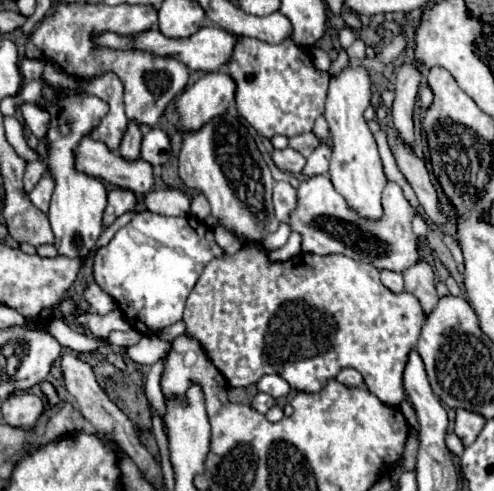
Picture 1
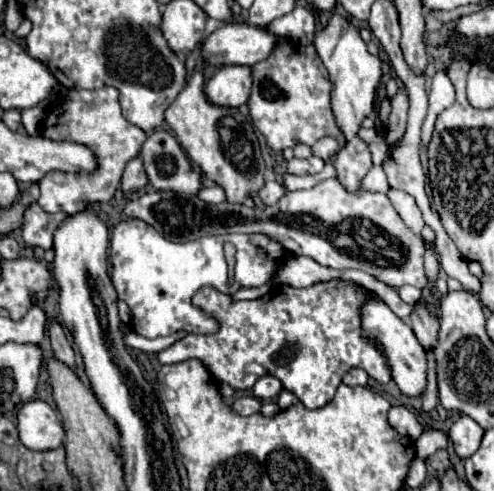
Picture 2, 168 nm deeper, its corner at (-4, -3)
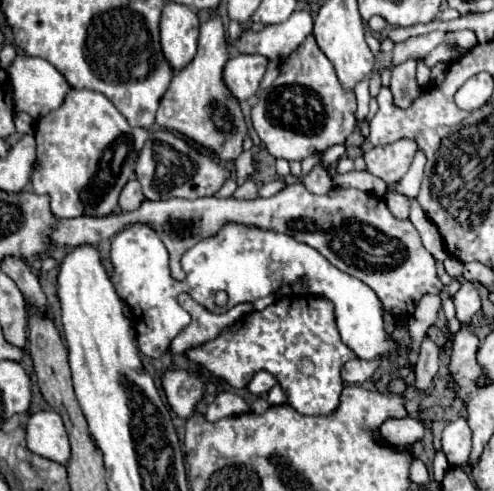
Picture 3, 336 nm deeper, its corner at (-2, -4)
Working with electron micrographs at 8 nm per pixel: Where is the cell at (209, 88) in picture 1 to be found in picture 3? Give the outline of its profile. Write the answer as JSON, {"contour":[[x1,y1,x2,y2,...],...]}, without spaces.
{"contour":[[238,54,230,58,224,66,224,84,238,98,238,102,254,98,262,76,266,72,268,60,258,54]]}

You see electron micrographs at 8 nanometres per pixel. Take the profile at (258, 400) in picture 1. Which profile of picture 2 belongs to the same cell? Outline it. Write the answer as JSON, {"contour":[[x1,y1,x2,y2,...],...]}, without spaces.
{"contour":[[240,397,240,399,234,401,232,407,234,407,236,413,240,413,240,415,254,415,254,413,260,411,262,401,256,399,256,397]]}

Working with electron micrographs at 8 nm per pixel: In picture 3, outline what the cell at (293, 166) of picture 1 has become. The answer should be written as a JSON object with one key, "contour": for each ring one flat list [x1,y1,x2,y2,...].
{"contour":[[314,168,308,176,302,178,302,184,312,192,312,194,326,194,330,188,332,188,332,180,330,180,330,174,322,168]]}

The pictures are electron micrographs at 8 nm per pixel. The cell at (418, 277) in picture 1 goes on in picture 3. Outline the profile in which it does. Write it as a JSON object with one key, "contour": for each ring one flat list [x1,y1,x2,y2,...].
{"contour":[[424,338,422,348,420,348,420,356,418,356,418,364,414,368,414,374,416,374,414,386,418,392,430,390,432,378,438,372,438,352,440,352,438,346,430,338]]}

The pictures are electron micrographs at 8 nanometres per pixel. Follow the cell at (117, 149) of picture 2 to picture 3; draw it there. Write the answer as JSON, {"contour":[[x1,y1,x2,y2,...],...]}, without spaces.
{"contour":[[70,90,70,94,66,96,66,102,52,114,40,118,36,122,36,142,38,142,38,164,32,172,32,186,34,186,34,192,36,194,46,194,50,196,50,208,52,208,52,214,56,218,76,218,76,216,110,216,116,206,118,206,118,196,122,192,122,188,126,186,126,182,134,176,134,164,138,160,138,154,136,154,136,148,142,150,144,142,148,140,150,132,146,128,138,128,138,126,130,126,130,122,114,108,114,104,100,92,92,92,92,90]]}

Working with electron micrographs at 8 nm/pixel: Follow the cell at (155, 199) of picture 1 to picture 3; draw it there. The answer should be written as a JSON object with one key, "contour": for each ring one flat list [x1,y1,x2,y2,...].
{"contour":[[294,182,274,194,272,198,256,200,236,200,236,198,198,198,182,200,170,198,160,202,144,200,138,210,120,212,110,216,80,216,58,220,56,230,50,240,58,246,82,246,82,244,100,244,110,236,124,230,130,224,148,224,154,228,164,246,170,252,170,268,176,280,184,280,186,274,180,270,180,256,192,248,202,238,214,236,222,224,240,222,256,224,260,228,272,228,292,236,298,242,304,242,316,248,332,266,338,270,362,280,370,286,384,312,394,314,396,318,408,318,414,314,418,300,424,294,440,294,442,282,436,276,436,260,422,246,420,234,410,220,398,220,378,196,366,194,356,188,332,188,324,196,314,196,304,188,302,182]]}

